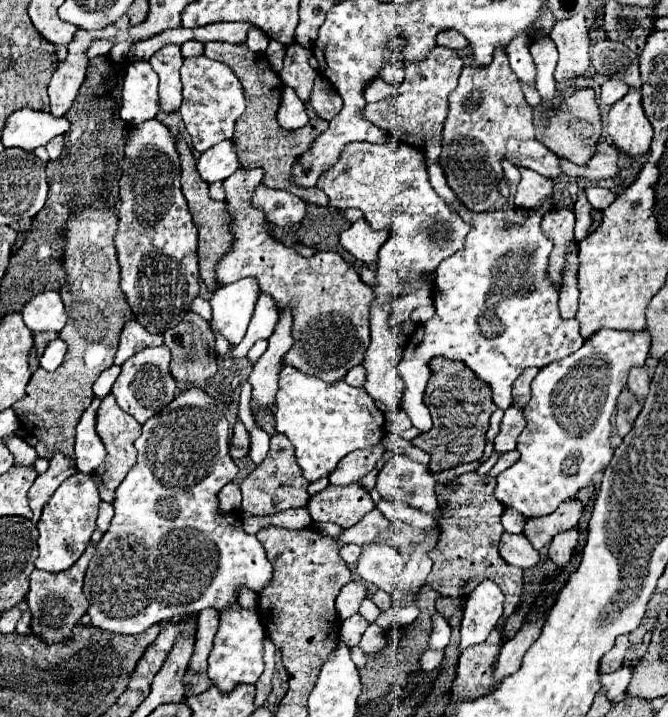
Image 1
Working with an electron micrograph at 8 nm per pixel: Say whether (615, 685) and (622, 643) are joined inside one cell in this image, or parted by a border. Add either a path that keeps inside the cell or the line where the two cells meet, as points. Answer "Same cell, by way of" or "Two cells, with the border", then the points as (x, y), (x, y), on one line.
Two cells, with the border (601, 674), (613, 673), (614, 671), (617, 671), (618, 669), (620, 669), (620, 667), (623, 666)

